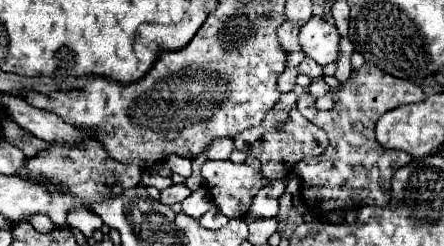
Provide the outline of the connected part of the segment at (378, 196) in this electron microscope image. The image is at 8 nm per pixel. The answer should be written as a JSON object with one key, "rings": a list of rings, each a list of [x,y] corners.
{"rings":[[[364,63],[358,71],[352,71],[350,79],[344,85],[340,85],[340,89],[332,89],[332,95],[340,97],[340,101],[334,105],[332,111],[318,111],[314,105],[310,105],[310,95],[302,95],[298,99],[298,111],[310,123],[322,127],[328,133],[328,141],[330,141],[328,149],[322,155],[306,157],[304,161],[300,161],[294,167],[294,173],[300,175],[300,181],[302,181],[302,185],[300,185],[302,203],[312,215],[328,215],[330,211],[350,211],[350,209],[360,209],[364,205],[386,207],[388,201],[392,199],[392,195],[390,195],[392,173],[396,169],[408,165],[412,161],[412,157],[404,151],[388,151],[388,149],[380,147],[374,137],[374,125],[376,125],[378,117],[390,109],[396,109],[396,107],[408,105],[408,103],[420,103],[424,99],[424,93],[412,81],[396,79],[396,77],[384,73],[382,69],[378,69],[376,65]]]}

